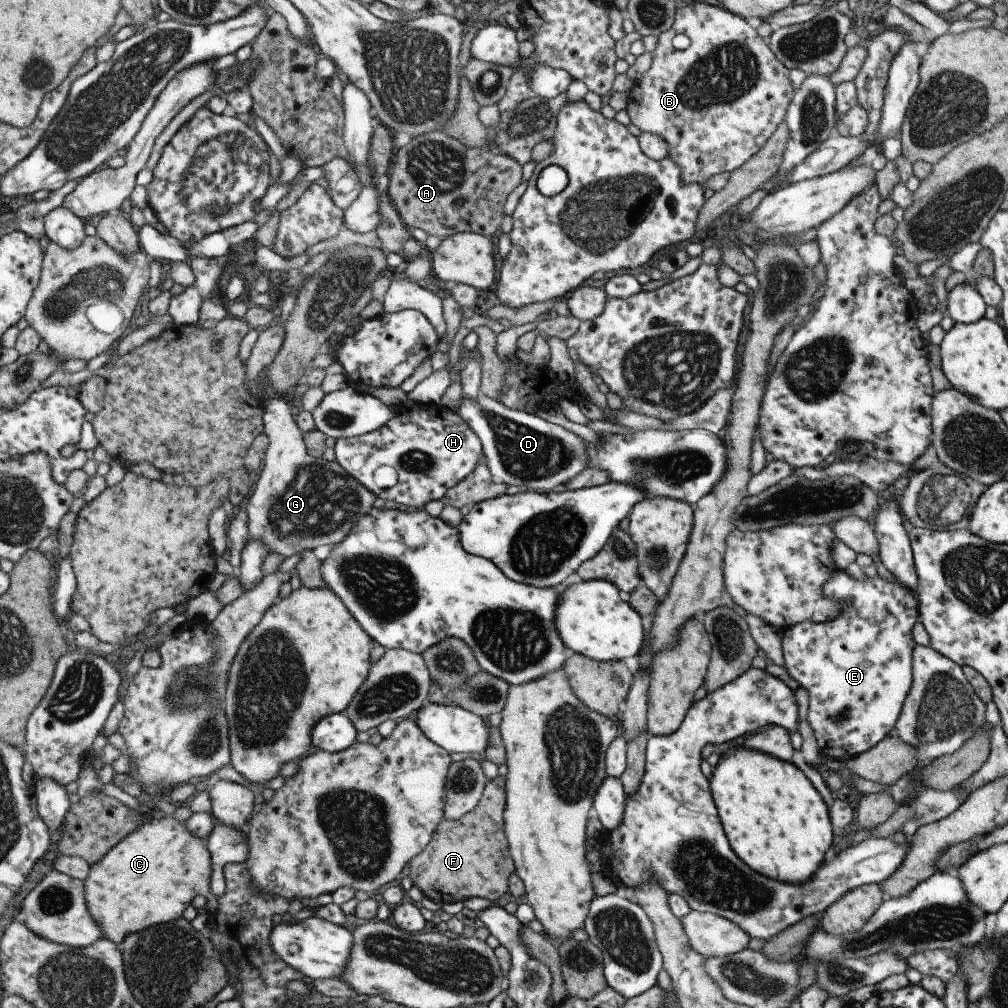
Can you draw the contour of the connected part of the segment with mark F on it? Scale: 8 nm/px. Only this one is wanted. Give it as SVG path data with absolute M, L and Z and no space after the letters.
M499 775L487 780L485 788L482 790L482 797L479 798L479 802L473 810L454 821L441 819L425 848L408 862L408 876L412 880L412 884L421 889L423 896L441 904L463 901L466 898L473 898L473 896L493 902L507 891L507 878L514 872L514 868L504 835L502 814L505 799L504 776Z

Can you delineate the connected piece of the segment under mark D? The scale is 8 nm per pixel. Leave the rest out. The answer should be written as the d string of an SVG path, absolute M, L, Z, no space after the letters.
M477 393L472 399L461 397L460 404L455 410L460 420L467 423L476 434L483 452L483 463L494 483L503 483L505 486L515 485L524 488L525 491L546 493L562 489L564 482L567 482L569 478L589 468L584 454L585 442L560 426L542 420L533 412L529 414L507 408L503 403L481 393Z

